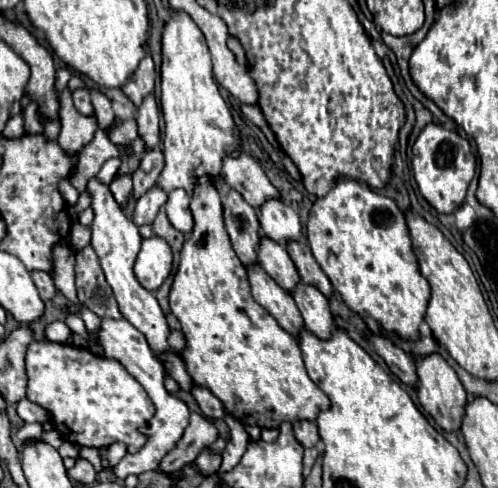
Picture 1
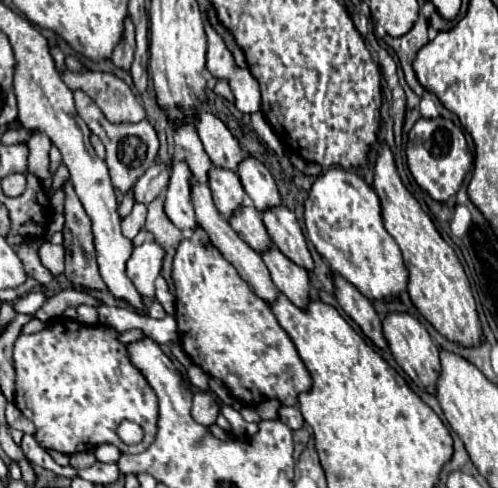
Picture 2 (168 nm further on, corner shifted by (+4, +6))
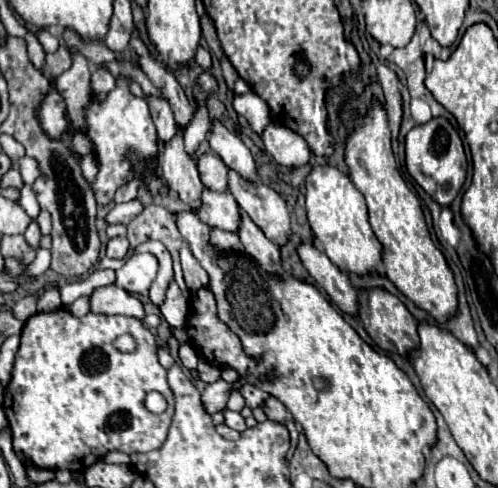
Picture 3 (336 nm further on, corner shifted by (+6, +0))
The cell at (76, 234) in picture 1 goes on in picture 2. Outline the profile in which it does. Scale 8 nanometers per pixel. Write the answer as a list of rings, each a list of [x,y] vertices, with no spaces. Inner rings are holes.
[[[44,240],[40,246],[40,258],[42,258],[42,264],[50,270],[54,278],[64,274],[64,248],[62,246],[56,246]]]

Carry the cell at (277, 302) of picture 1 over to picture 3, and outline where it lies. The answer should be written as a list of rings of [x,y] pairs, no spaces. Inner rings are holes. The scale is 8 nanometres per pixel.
[[[182,132],[174,140],[170,140],[170,144],[166,144],[162,172],[164,172],[164,178],[168,180],[170,188],[174,192],[178,192],[180,200],[192,212],[198,212],[198,208],[202,206],[204,184],[200,182],[200,176],[196,170],[196,160],[184,152]]]

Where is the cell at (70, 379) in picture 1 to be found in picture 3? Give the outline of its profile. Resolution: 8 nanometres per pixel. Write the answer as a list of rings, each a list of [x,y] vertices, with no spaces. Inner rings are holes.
[[[68,310],[40,312],[26,320],[20,348],[16,352],[12,380],[4,392],[4,412],[12,428],[14,450],[22,452],[36,468],[84,472],[90,464],[102,460],[106,452],[118,450],[126,454],[150,452],[162,446],[168,436],[168,426],[174,414],[174,398],[166,384],[166,370],[156,358],[156,340],[138,318],[86,314],[74,318]],[[120,334],[130,334],[136,340],[134,352],[120,352],[114,340]],[[148,392],[160,392],[168,408],[162,414],[152,414],[144,406]]]

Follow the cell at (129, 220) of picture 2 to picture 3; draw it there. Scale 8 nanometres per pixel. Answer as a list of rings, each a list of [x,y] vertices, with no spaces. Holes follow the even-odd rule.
[[[110,238],[108,246],[106,246],[106,254],[110,258],[124,258],[130,250],[130,242],[128,238]]]

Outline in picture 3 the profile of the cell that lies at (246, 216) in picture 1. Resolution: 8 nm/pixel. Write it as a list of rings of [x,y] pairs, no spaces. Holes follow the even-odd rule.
[[[204,154],[198,158],[198,172],[202,184],[212,192],[228,192],[228,168],[214,154]]]

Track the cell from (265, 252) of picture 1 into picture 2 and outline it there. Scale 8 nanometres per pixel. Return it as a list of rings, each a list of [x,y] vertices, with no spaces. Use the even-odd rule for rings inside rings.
[[[240,206],[240,210],[232,212],[232,218],[228,218],[228,224],[256,252],[264,252],[266,248],[272,246],[272,240],[262,222],[262,214],[256,208]]]

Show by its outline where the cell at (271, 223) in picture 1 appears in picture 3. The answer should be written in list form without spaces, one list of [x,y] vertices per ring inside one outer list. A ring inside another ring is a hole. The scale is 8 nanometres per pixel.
[[[218,120],[214,122],[214,126],[210,130],[208,142],[210,142],[212,150],[218,152],[218,156],[224,160],[224,164],[230,170],[238,172],[248,182],[258,180],[258,170],[256,170],[250,150],[244,146],[244,142],[236,134],[228,132]]]

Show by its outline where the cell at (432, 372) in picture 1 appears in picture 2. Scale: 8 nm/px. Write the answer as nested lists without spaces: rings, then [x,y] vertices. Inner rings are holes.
[[[390,312],[390,314],[386,314],[382,318],[382,332],[384,332],[388,348],[390,348],[392,356],[394,356],[394,360],[398,362],[398,366],[422,390],[434,392],[436,380],[438,380],[438,372],[440,372],[440,350],[438,350],[438,346],[432,344],[430,334],[424,328],[424,324],[420,324],[420,320],[414,318],[412,314],[408,314],[408,312]]]

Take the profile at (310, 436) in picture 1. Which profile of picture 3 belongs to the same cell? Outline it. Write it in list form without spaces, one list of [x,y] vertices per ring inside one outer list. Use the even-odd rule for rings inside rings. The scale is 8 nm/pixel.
[[[270,396],[270,398],[264,402],[262,410],[266,412],[268,420],[272,420],[272,422],[286,424],[286,420],[288,420],[288,410],[286,410],[286,406],[284,406],[280,400],[276,400],[274,396]]]

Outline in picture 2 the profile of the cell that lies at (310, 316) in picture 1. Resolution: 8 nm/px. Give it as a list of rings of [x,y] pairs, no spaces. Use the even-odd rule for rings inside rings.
[[[270,246],[260,256],[262,256],[262,260],[264,260],[264,264],[272,276],[274,286],[280,292],[284,292],[292,304],[304,308],[308,298],[310,298],[308,272],[302,266],[288,260],[276,246]]]

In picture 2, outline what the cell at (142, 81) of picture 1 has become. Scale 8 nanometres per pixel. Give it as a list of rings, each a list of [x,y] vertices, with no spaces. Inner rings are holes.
[[[126,18],[124,20],[124,34],[122,34],[120,42],[116,44],[116,50],[112,52],[112,62],[118,68],[130,70],[130,64],[132,64],[132,58],[134,58],[134,48],[136,48],[136,42],[134,42],[134,26],[132,26],[132,20]]]

